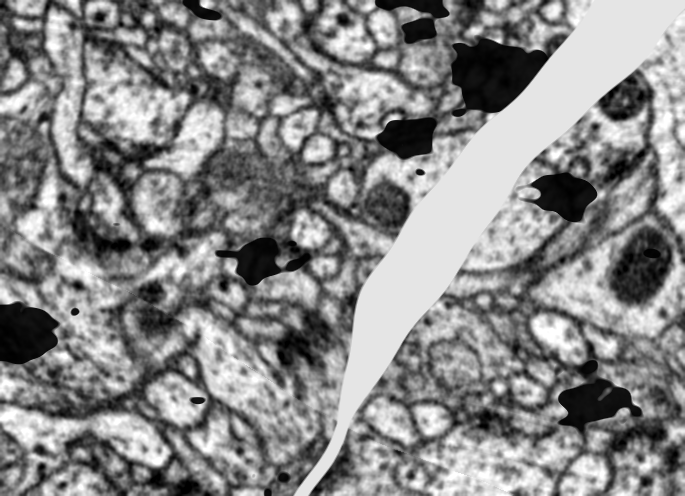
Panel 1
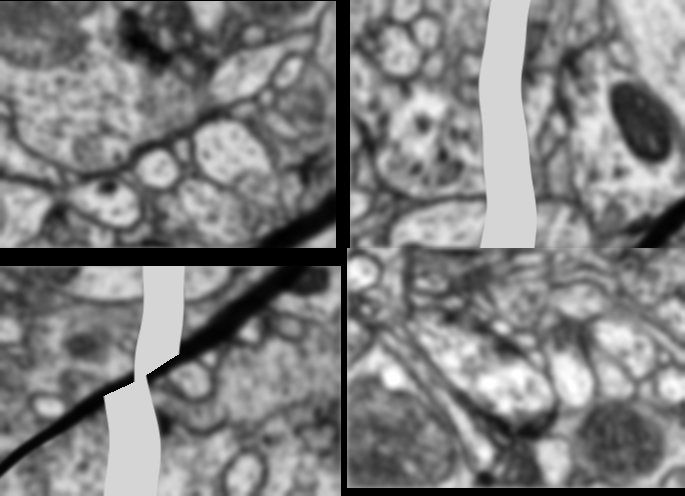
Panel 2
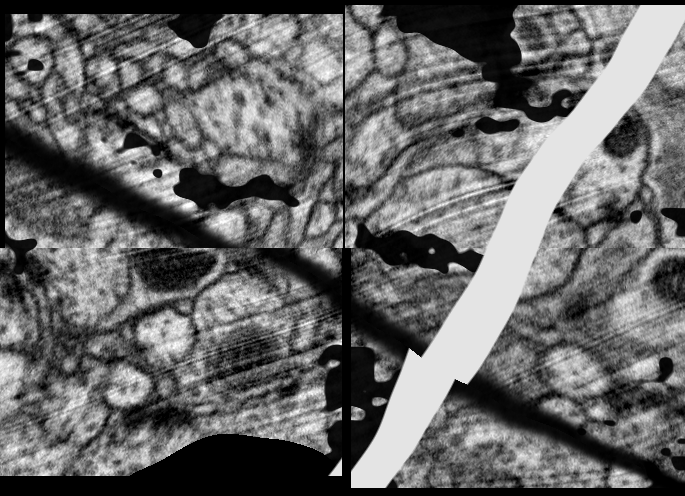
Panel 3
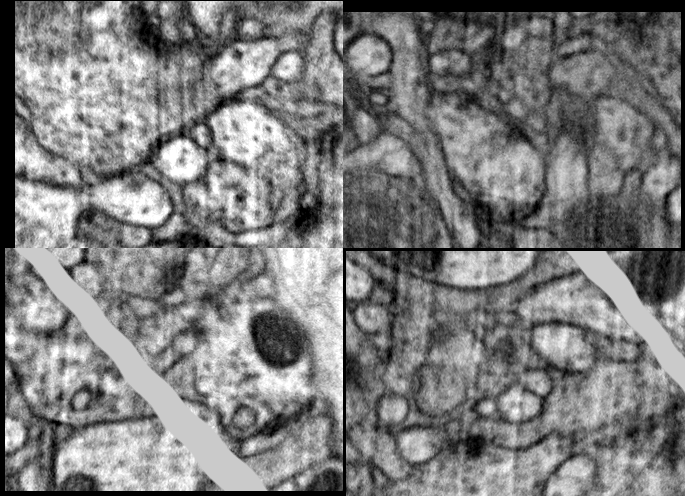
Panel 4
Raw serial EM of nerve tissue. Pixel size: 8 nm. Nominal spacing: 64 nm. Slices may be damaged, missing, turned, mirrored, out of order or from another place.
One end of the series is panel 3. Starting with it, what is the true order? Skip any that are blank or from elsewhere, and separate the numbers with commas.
3, 1, 4, 2

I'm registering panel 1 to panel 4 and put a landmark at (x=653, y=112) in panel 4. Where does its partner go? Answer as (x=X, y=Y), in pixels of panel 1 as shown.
(x=288, y=69)

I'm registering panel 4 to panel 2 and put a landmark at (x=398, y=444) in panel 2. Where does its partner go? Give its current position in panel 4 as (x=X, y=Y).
(x=387, y=221)

